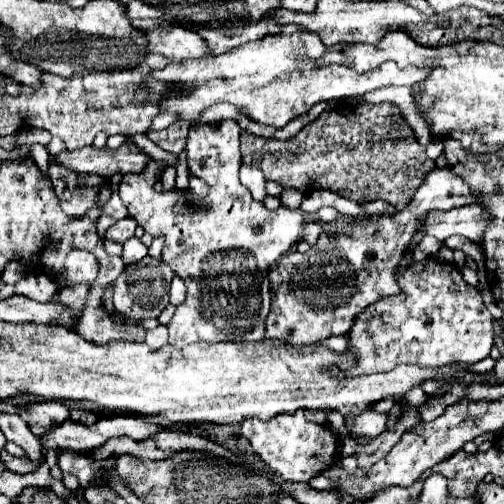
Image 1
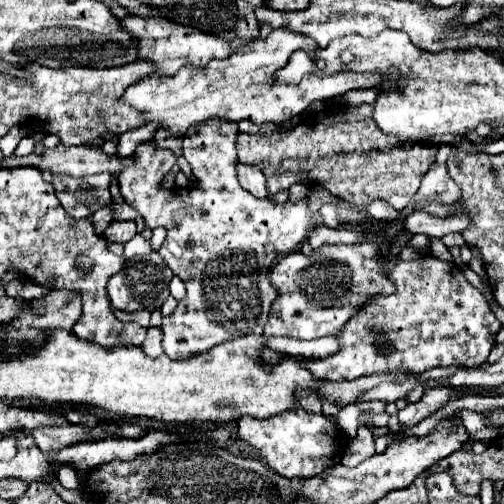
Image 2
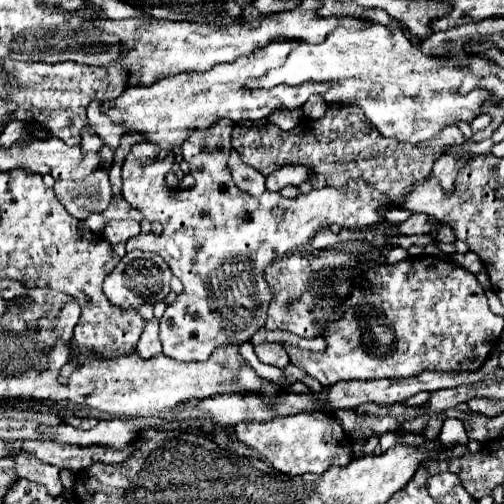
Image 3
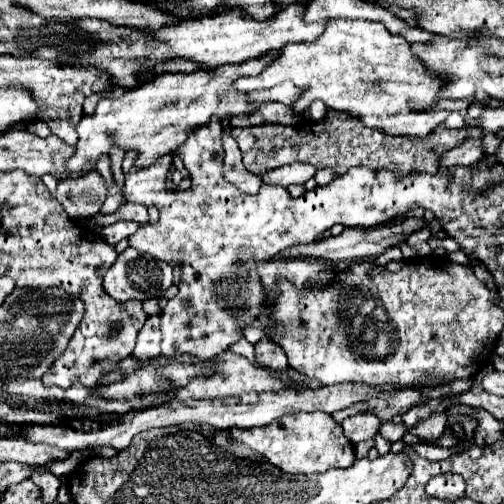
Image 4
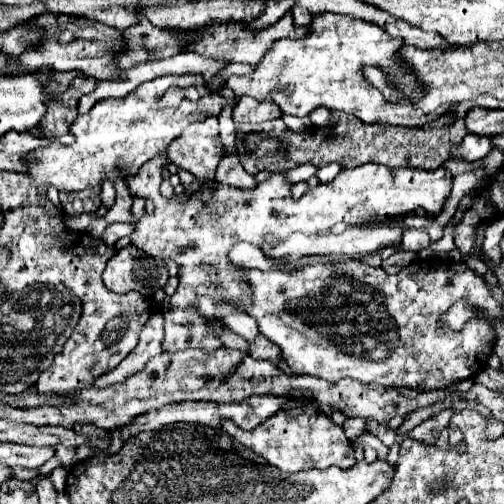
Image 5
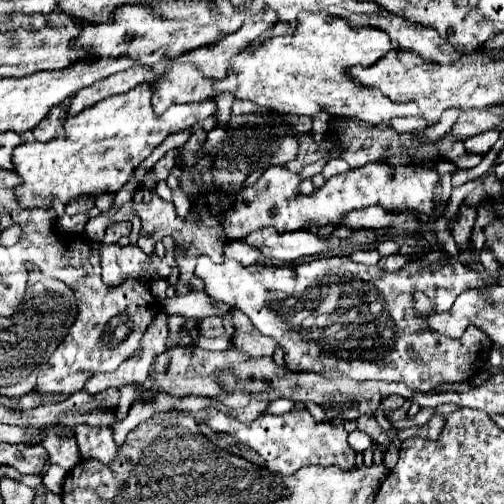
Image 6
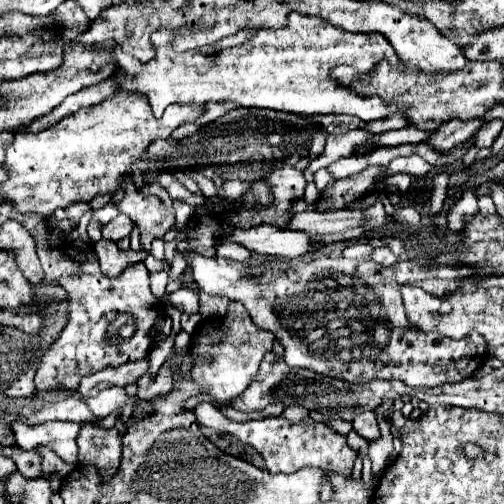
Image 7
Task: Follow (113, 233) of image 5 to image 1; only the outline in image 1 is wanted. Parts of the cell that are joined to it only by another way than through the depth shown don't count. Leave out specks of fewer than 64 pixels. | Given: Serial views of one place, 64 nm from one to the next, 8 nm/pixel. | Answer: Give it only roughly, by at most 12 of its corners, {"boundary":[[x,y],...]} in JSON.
{"boundary":[[134,218],[118,220],[106,238],[124,244],[134,236]]}

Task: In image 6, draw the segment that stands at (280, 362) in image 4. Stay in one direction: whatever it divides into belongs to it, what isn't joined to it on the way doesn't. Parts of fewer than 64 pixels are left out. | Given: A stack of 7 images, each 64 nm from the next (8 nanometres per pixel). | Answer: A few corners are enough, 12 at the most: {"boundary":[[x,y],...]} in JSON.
{"boundary":[[252,330],[234,332],[230,348],[248,356],[272,356],[276,340]]}

